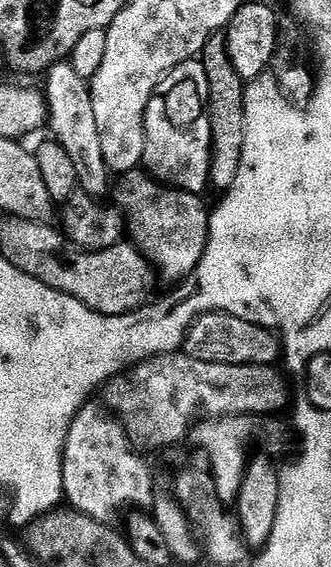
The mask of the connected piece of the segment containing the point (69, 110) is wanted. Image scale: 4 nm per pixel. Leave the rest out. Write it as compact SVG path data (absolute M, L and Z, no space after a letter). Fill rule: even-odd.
M60 63L47 70L45 80L50 136L58 145L65 147L73 168L77 170L78 192L87 199L103 197L106 193L108 196L113 177L107 168L105 157L101 155L101 135L97 132L97 119L93 116L89 82L81 79L81 75L77 75L77 71L73 71L69 63Z

